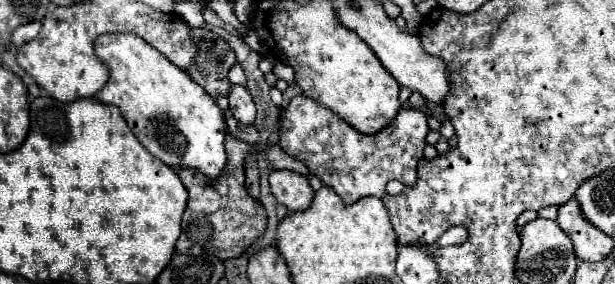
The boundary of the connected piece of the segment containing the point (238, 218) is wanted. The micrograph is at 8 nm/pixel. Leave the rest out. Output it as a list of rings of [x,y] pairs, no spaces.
[[[231,135],[225,141],[227,149],[227,169],[221,173],[219,179],[209,181],[207,177],[199,175],[193,169],[181,169],[179,177],[189,191],[189,205],[183,213],[183,233],[177,241],[177,251],[185,255],[201,255],[203,251],[215,253],[219,259],[233,259],[239,257],[257,237],[263,235],[267,227],[265,209],[251,199],[243,189],[243,161],[251,145],[233,139]]]

